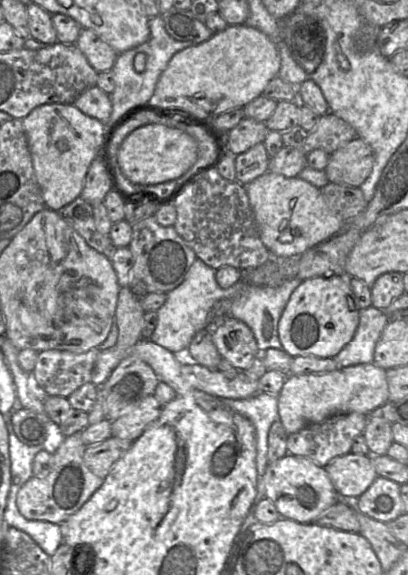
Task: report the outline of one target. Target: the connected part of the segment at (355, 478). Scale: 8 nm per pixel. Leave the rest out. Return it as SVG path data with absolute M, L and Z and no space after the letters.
M350 452L334 458L324 468L341 498L359 498L378 477L370 455Z

